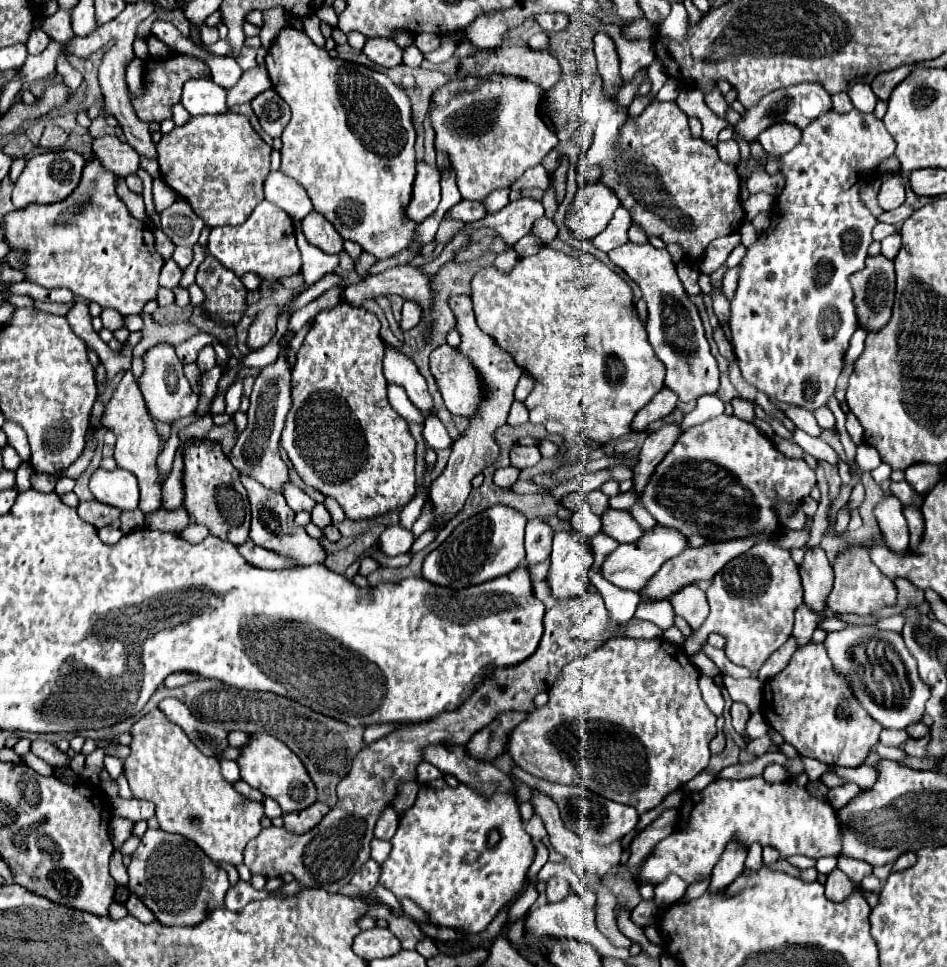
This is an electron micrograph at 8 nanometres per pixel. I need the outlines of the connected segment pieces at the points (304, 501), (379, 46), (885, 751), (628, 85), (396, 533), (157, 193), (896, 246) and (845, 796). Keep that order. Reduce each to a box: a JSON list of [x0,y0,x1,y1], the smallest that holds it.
[[282,483,316,511],[364,39,404,69],[874,745,906,761],[616,71,644,107],[378,525,415,557],[152,176,176,213],[882,233,900,259],[828,789,858,809]]

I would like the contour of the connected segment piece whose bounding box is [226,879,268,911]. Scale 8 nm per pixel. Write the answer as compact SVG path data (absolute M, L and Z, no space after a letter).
M240 879L234 887L228 889L228 893L226 893L226 907L230 911L242 911L250 901L264 899L266 895L268 895L266 891L256 891L250 883Z

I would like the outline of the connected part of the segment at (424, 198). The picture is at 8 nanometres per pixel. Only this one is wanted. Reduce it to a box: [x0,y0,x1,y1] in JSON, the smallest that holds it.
[408,161,440,221]

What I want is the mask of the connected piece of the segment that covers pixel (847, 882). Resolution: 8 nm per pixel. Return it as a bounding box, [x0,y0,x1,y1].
[824,869,866,903]

